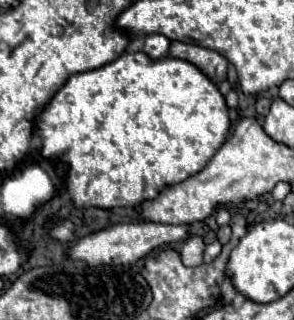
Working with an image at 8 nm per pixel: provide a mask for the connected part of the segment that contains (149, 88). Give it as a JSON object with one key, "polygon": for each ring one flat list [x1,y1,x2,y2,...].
{"polygon":[[124,52,122,56,118,56,114,62,104,64,96,70,88,70,88,72,80,72,74,74,64,88,52,98,52,102,42,110,42,114,36,120,38,128,40,128,40,136,42,136,42,156,44,158,60,158,68,170,66,170,66,184,68,184,68,194,72,198,72,202,80,208,84,206,96,206,96,208,114,208,114,206,138,206,142,200,152,200,154,196,158,196,158,192,164,186,170,184,178,184,186,178,190,178,192,174,196,174,198,170,202,170,206,166,206,162,210,160,210,156,224,144,228,130,230,130,230,116,228,116,228,106,226,106,226,98,220,94,218,86,194,64,186,62,186,60,178,60,172,56,160,58,160,60,152,60,148,58,144,52]]}

